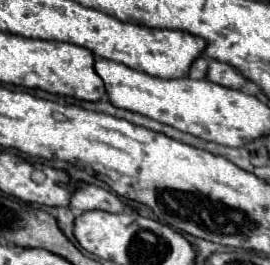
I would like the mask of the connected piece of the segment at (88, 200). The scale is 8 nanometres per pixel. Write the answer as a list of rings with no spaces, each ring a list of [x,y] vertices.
[[[83,183],[77,189],[73,189],[69,205],[77,207],[81,211],[103,209],[103,211],[109,211],[109,213],[119,213],[123,209],[129,209],[127,205],[121,203],[121,199],[115,193],[111,193],[111,191],[103,189],[103,187],[89,185],[89,183]]]

